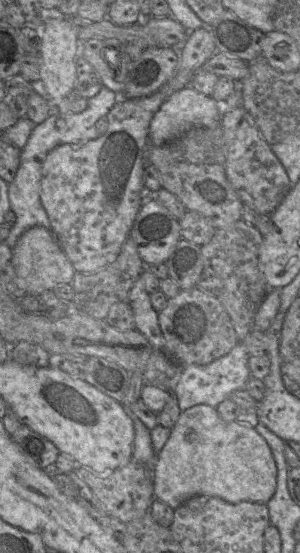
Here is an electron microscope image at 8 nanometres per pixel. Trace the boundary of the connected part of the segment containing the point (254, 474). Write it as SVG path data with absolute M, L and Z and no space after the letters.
M199 404L181 412L163 449L157 454L152 479L155 498L173 510L194 496L213 496L237 504L265 504L277 488L277 466L272 451L255 428L226 422L217 409Z

